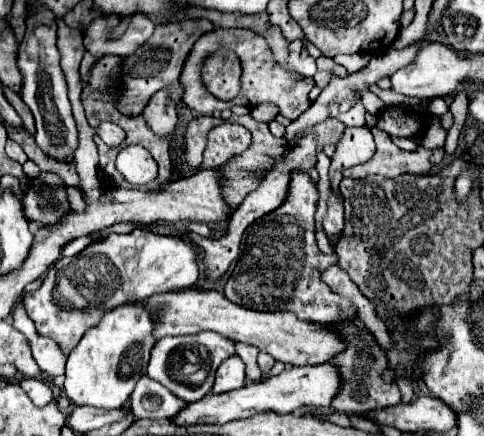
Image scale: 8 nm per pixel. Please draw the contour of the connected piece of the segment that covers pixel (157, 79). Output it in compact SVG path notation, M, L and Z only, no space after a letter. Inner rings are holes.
M208 20L158 26L158 30L154 32L154 38L150 38L150 42L146 42L146 46L138 48L134 52L134 56L124 58L124 66L122 66L124 68L124 96L118 100L118 108L130 116L140 114L144 110L146 102L152 98L152 94L162 88L170 88L170 96L178 104L182 98L182 88L178 82L182 64L184 64L186 56L190 54L192 44L204 32L210 32L210 30L214 30L214 26Z

